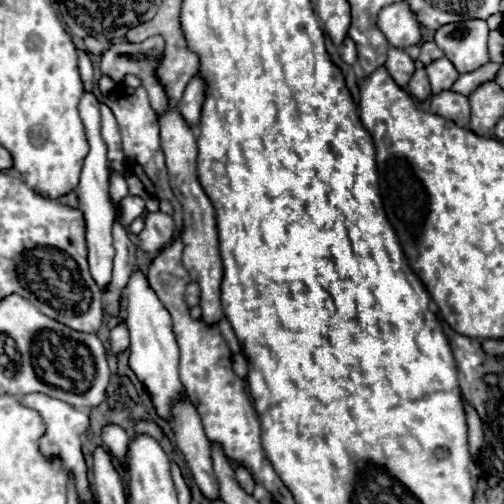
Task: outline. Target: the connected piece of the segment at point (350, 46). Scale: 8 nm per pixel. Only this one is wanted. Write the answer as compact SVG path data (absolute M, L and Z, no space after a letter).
M346 38L346 40L342 42L342 46L340 46L340 56L342 56L342 60L344 60L346 64L354 64L354 62L356 62L356 46L354 46L354 42L352 42L350 38Z

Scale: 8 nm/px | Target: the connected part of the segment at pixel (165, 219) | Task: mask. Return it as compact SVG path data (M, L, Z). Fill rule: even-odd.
M158 210L154 214L148 214L144 222L146 222L146 226L138 234L138 244L146 252L158 252L160 248L164 248L172 240L172 236L174 236L172 216Z

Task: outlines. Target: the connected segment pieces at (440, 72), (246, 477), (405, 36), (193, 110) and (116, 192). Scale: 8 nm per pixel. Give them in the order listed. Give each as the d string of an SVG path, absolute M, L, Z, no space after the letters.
M438 58L432 64L428 64L426 74L428 74L428 80L430 80L430 86L432 86L434 94L450 90L454 80L458 78L458 72L448 58Z
M238 466L238 470L236 470L236 478L238 478L238 482L240 482L240 486L248 492L248 494L252 494L252 490L254 490L254 478L250 476L250 472L246 472L246 468L242 468L242 466Z
M396 2L378 14L378 28L394 48L408 48L412 44L418 44L422 38L420 24L408 10L406 2Z
M194 76L186 86L182 100L178 102L178 112L188 122L188 126L198 126L202 100L204 100L204 84L202 80L198 80L198 76Z
M112 172L112 176L110 176L109 192L114 202L118 202L118 200L122 200L124 196L128 196L128 186L126 186L126 180L124 180L122 174Z

